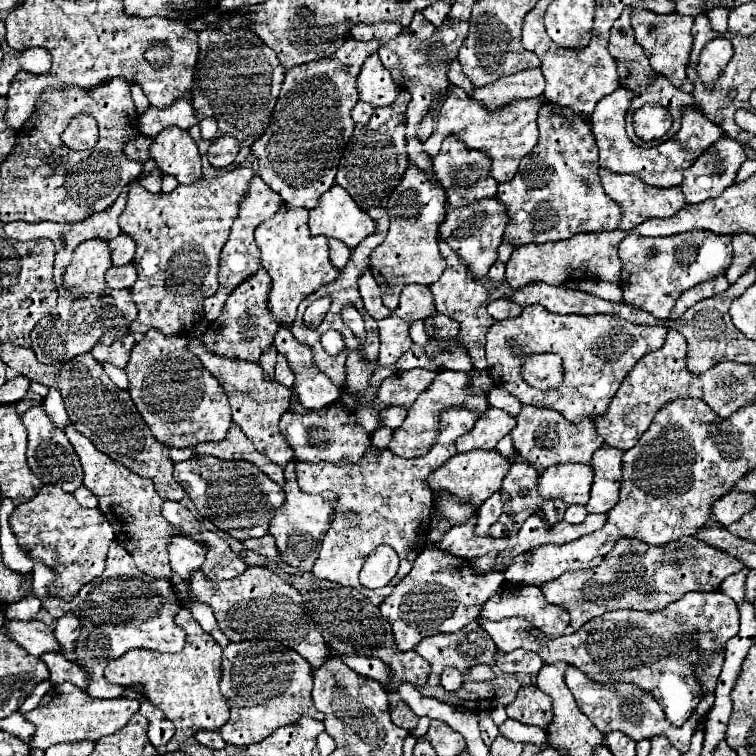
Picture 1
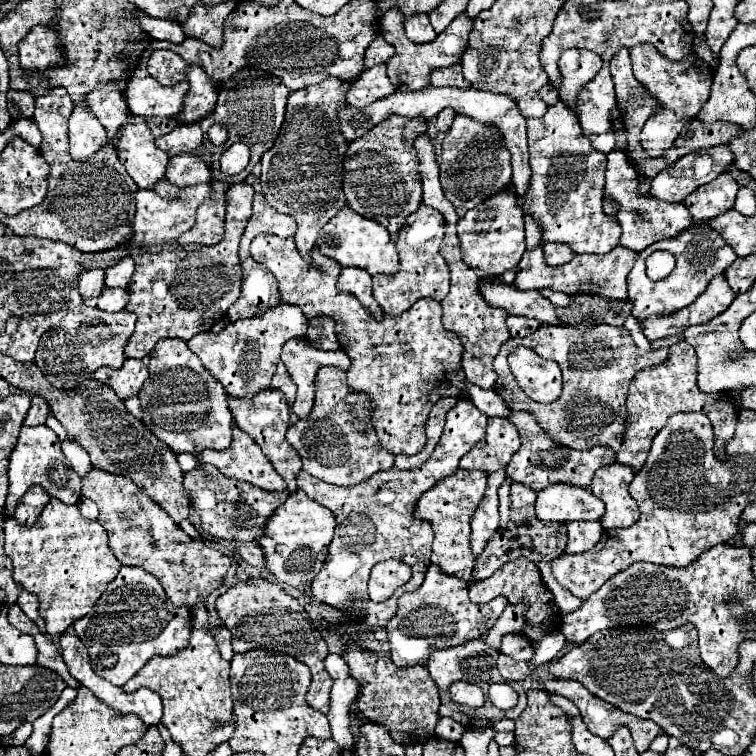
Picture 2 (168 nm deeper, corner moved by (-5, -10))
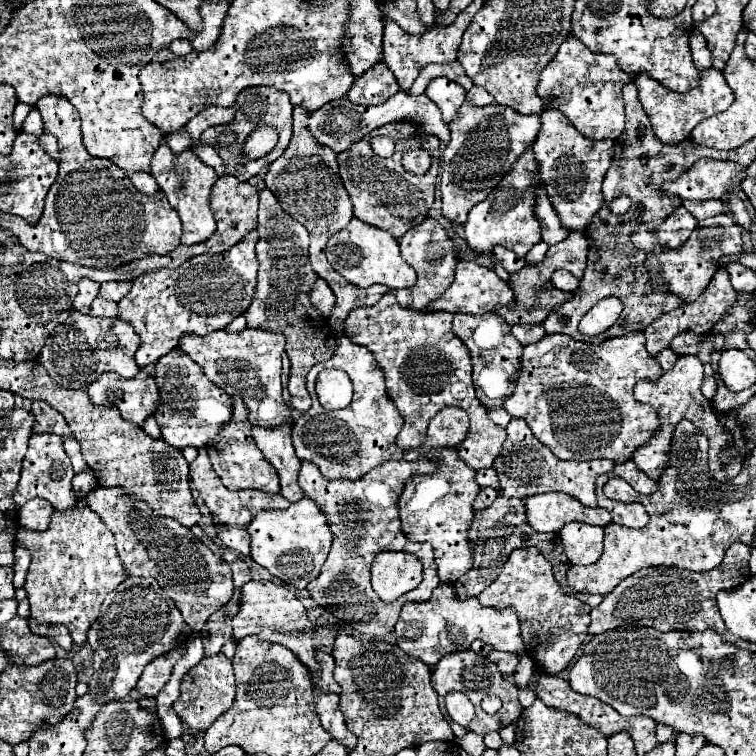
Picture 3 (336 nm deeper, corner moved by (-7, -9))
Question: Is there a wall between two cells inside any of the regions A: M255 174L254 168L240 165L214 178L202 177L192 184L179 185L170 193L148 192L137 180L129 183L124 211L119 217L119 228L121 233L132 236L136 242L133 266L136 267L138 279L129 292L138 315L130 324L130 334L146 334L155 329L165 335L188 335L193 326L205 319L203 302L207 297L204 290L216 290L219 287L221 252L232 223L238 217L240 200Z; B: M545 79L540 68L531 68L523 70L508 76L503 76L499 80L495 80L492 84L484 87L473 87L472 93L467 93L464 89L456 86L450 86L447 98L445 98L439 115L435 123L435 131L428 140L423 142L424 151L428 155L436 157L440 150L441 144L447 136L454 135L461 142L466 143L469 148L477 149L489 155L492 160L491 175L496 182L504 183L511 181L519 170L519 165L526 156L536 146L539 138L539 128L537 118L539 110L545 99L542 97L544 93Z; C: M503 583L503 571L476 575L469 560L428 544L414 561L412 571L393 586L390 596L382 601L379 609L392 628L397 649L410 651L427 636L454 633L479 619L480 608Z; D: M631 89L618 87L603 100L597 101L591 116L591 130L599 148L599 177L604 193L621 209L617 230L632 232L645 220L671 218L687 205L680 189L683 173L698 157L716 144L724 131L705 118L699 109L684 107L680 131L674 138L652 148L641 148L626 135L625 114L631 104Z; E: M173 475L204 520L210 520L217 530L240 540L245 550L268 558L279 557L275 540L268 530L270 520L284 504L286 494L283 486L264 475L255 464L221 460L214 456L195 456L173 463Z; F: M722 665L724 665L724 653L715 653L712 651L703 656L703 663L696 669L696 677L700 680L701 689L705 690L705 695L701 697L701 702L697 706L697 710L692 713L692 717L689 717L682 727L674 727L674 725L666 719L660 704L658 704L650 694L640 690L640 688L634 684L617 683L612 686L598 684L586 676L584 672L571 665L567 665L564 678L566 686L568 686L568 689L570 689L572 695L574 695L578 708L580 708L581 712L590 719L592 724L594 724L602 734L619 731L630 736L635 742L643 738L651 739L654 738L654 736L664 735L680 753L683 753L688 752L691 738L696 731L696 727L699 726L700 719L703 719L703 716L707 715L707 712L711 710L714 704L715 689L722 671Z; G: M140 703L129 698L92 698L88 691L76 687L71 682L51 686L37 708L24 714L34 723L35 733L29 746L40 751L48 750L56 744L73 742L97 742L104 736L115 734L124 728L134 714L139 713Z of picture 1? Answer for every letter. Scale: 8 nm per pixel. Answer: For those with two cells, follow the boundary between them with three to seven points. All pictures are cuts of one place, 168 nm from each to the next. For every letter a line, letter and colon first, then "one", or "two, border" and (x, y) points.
A: one
B: two, border (469, 93), (475, 100), (480, 100), (491, 109), (498, 108), (512, 100), (541, 97)
C: one
D: two, border (600, 167), (635, 175), (649, 185), (679, 185)
E: two, border (268, 534), (266, 533), (259, 537), (247, 537), (241, 542)
F: one
G: one

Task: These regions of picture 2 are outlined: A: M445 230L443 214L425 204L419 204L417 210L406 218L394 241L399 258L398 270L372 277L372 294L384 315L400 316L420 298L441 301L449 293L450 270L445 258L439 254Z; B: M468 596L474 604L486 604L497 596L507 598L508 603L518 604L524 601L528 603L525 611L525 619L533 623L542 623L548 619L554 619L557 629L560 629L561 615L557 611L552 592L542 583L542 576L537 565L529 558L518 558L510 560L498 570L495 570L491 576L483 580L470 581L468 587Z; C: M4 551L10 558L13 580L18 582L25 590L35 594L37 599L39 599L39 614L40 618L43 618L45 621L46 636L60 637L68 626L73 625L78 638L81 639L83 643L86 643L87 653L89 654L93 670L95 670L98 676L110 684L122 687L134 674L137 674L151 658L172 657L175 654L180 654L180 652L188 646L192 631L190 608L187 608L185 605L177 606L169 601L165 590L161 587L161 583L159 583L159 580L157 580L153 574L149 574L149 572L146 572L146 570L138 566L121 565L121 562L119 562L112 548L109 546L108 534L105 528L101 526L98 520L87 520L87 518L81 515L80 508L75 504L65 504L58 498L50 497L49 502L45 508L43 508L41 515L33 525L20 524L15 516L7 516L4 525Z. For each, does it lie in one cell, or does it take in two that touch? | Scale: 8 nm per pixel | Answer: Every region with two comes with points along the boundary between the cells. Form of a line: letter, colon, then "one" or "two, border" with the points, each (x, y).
A: one
B: one
C: two, border (122, 565), (89, 611), (79, 617), (73, 624)

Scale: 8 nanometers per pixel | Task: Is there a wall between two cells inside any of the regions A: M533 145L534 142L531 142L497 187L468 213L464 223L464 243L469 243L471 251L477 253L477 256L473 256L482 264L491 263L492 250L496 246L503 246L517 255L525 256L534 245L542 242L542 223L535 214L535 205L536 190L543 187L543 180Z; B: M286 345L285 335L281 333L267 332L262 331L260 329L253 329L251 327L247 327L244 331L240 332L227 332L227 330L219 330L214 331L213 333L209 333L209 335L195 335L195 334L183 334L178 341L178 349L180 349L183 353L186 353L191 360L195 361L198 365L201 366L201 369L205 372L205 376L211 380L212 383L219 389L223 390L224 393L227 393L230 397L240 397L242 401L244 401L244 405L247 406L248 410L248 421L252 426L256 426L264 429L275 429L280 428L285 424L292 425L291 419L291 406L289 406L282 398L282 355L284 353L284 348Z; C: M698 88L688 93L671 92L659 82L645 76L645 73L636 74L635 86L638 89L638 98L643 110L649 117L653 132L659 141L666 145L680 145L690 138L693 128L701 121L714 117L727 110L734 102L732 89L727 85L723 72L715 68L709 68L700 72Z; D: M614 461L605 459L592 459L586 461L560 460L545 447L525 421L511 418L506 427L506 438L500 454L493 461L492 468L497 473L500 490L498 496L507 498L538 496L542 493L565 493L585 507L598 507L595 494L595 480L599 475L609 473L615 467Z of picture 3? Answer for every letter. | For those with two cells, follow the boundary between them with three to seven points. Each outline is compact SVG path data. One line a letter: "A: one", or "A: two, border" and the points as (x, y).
A: one
B: one
C: one
D: one

